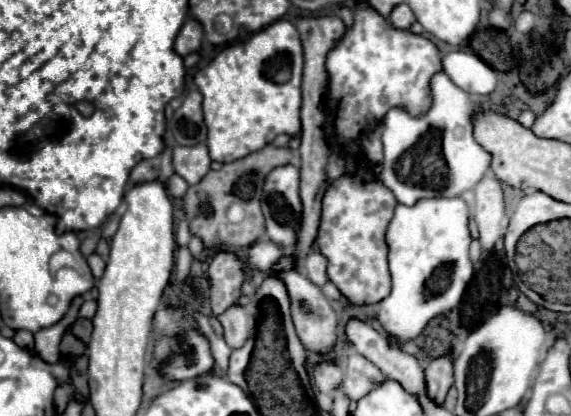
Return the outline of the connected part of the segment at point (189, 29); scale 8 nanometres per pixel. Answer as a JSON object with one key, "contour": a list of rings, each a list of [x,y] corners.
{"contour":[[[191,16],[191,18],[187,18],[187,22],[183,24],[183,28],[177,34],[175,52],[179,56],[187,56],[187,54],[199,50],[201,40],[203,40],[203,26]]]}

